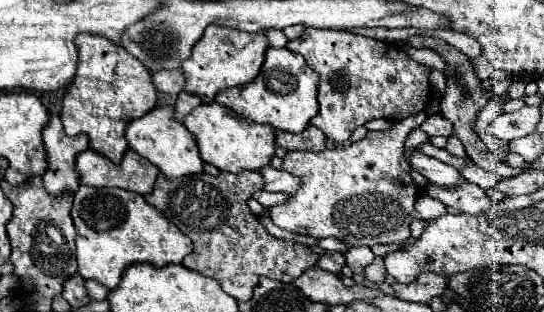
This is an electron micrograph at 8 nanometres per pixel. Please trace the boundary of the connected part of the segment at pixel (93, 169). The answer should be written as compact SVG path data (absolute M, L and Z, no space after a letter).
M86 149L78 155L76 167L80 171L80 185L90 187L122 187L146 195L152 191L156 175L160 173L148 159L140 157L134 149L124 153L122 163L112 163L108 157Z

